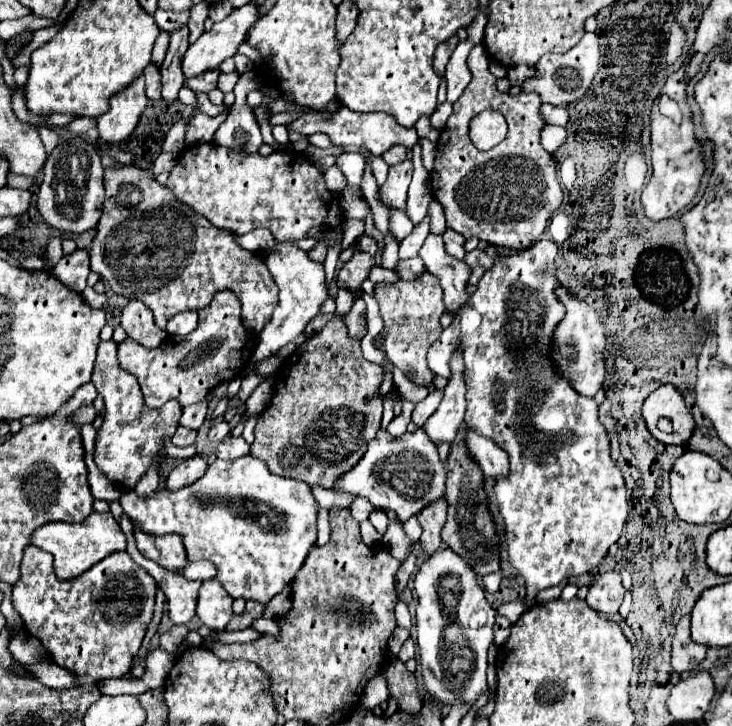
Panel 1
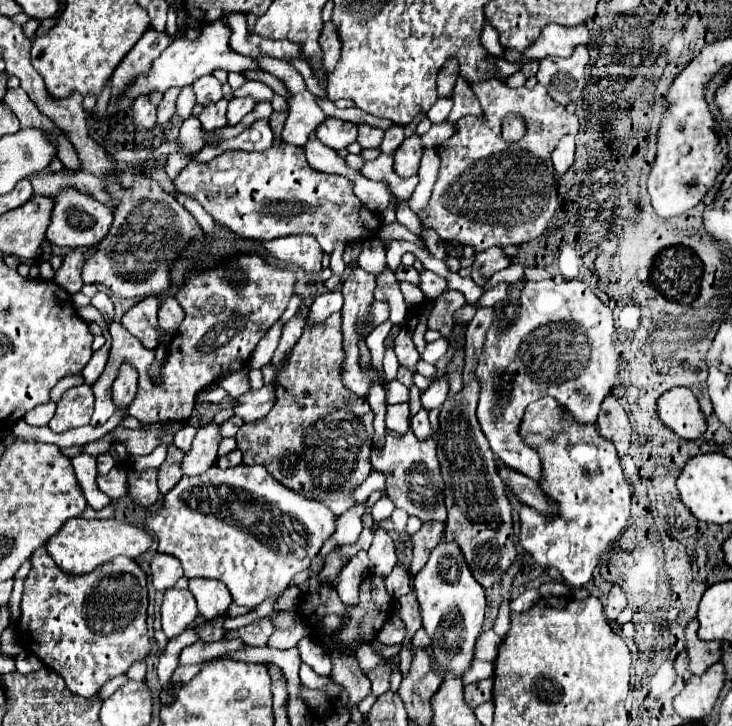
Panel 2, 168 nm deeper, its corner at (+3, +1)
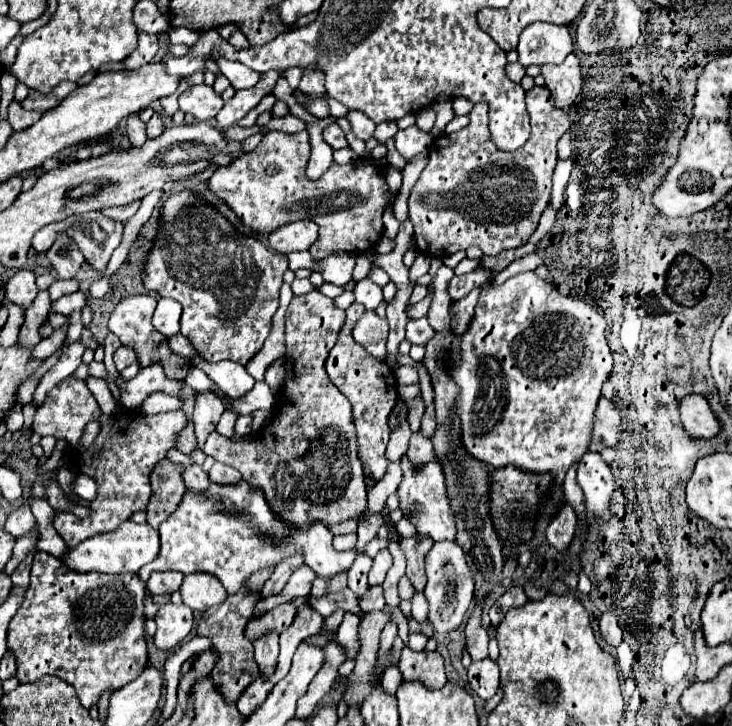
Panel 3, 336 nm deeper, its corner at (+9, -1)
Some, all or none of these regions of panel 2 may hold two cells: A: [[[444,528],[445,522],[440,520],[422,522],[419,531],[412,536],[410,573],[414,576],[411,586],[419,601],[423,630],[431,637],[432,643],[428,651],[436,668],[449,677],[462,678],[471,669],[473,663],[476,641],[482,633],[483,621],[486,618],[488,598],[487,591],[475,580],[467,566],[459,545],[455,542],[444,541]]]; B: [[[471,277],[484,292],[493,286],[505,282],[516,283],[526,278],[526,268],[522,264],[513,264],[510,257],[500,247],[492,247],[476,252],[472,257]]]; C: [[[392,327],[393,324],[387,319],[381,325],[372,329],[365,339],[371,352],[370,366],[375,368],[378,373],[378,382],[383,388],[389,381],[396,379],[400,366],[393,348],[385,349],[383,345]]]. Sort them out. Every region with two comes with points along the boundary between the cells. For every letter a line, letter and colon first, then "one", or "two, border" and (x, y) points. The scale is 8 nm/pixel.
A: two, border (443, 540), (427, 555), (426, 561), (414, 574)
B: two, border (511, 263), (497, 270), (482, 286)
C: two, border (386, 349), (383, 352), (384, 356), (381, 362), (387, 382)

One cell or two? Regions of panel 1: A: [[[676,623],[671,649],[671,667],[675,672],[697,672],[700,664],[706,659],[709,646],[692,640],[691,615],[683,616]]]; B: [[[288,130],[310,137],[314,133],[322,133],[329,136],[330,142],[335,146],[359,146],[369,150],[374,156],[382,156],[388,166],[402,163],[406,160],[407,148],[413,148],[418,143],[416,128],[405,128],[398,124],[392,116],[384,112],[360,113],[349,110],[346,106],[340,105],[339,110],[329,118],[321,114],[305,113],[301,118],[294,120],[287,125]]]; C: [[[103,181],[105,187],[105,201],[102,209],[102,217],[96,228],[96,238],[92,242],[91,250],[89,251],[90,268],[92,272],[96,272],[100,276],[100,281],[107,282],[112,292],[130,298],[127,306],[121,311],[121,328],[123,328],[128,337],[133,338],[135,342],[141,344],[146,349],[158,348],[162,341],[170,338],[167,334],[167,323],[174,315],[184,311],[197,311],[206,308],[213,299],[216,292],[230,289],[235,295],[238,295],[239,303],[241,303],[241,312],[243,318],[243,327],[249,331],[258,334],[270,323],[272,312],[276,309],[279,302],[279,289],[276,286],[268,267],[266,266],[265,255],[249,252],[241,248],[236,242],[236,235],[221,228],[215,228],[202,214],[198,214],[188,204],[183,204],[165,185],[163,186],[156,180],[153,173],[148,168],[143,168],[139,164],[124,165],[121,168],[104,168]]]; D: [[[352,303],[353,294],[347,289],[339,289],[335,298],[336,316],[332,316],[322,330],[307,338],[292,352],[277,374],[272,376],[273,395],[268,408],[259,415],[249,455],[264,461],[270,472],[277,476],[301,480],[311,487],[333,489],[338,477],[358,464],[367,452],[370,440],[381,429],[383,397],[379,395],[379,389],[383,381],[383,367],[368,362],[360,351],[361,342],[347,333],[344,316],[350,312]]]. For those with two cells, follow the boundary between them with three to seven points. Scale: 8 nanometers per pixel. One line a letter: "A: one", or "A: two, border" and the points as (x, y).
A: one
B: two, border (406, 148), (401, 143), (395, 143), (381, 155)
C: two, border (130, 299), (139, 299), (152, 313), (153, 321), (166, 331)
D: one

